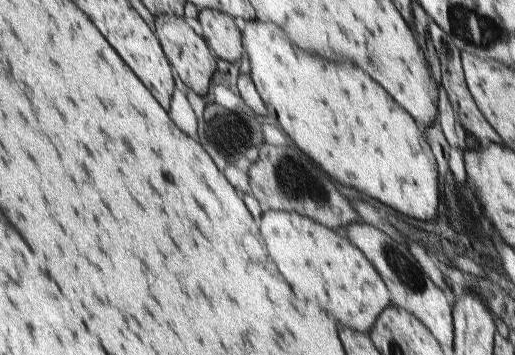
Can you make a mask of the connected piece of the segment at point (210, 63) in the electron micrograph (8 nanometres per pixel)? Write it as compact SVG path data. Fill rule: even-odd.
M156 16L155 26L166 57L184 85L192 89L194 93L206 96L211 87L210 81L217 70L217 59L202 36L196 34L196 31L184 20L184 17Z

